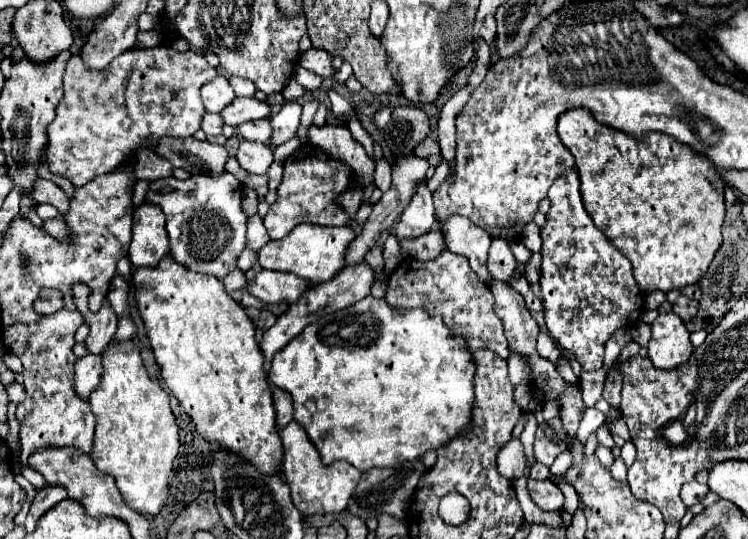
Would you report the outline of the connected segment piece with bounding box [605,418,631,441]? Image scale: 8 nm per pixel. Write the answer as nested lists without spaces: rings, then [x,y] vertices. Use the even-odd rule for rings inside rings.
[[[622,418],[614,421],[605,421],[606,426],[613,435],[618,435],[624,438],[626,441],[630,441],[629,429]]]

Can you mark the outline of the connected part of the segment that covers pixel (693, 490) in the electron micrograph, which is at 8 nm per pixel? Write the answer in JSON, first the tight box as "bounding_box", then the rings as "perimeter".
{"bounding_box":[682,483,708,507],"perimeter":[[[686,483],[682,487],[682,501],[686,507],[692,507],[694,503],[698,503],[704,495],[706,495],[708,487],[706,485],[700,485],[700,483]]]}

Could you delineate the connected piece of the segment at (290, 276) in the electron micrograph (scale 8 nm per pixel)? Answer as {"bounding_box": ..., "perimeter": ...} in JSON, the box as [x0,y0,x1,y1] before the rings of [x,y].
{"bounding_box":[248,269,310,303],"perimeter":[[[262,269],[254,283],[248,285],[248,291],[264,303],[294,303],[308,291],[308,287],[310,281],[300,279],[294,273]]]}

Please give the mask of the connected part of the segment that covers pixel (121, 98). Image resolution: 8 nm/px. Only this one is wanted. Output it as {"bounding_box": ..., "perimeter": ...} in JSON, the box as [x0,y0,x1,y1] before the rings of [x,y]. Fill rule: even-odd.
{"bounding_box":[46,45,218,187],"perimeter":[[[158,45],[158,47],[152,47],[152,49],[130,49],[130,51],[122,53],[122,55],[118,55],[116,59],[112,59],[110,65],[104,67],[104,69],[100,69],[100,71],[88,69],[88,67],[84,65],[84,61],[82,61],[80,55],[72,55],[68,61],[70,61],[70,63],[66,63],[66,75],[64,75],[64,99],[62,99],[62,103],[58,105],[56,119],[54,119],[54,121],[50,123],[50,127],[48,127],[46,161],[48,161],[48,169],[50,169],[54,175],[64,175],[64,177],[68,177],[68,179],[74,183],[74,187],[82,187],[82,185],[86,185],[88,181],[92,181],[92,179],[98,177],[98,175],[112,173],[112,171],[116,171],[118,167],[122,167],[126,161],[132,161],[132,159],[136,161],[136,151],[138,151],[140,147],[148,147],[148,149],[152,151],[152,149],[158,147],[158,141],[160,141],[162,137],[192,137],[192,135],[200,129],[200,119],[202,119],[202,115],[204,115],[204,111],[206,111],[204,105],[202,105],[202,99],[200,99],[200,87],[202,87],[204,83],[212,81],[212,79],[218,75],[218,71],[216,71],[214,67],[210,67],[202,55],[198,55],[198,53],[194,53],[194,51],[184,51],[184,53],[180,53],[180,51],[176,51],[176,49],[172,49],[172,47],[166,47],[166,45]]]}

